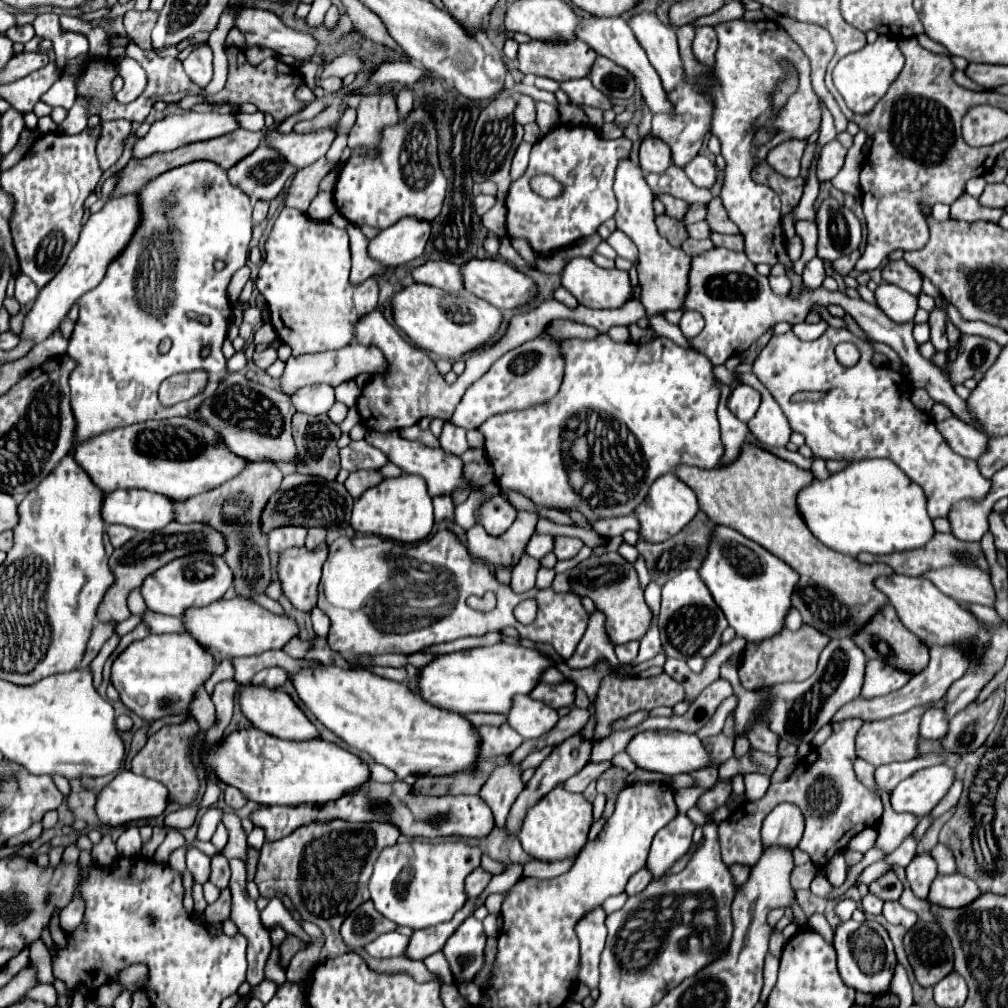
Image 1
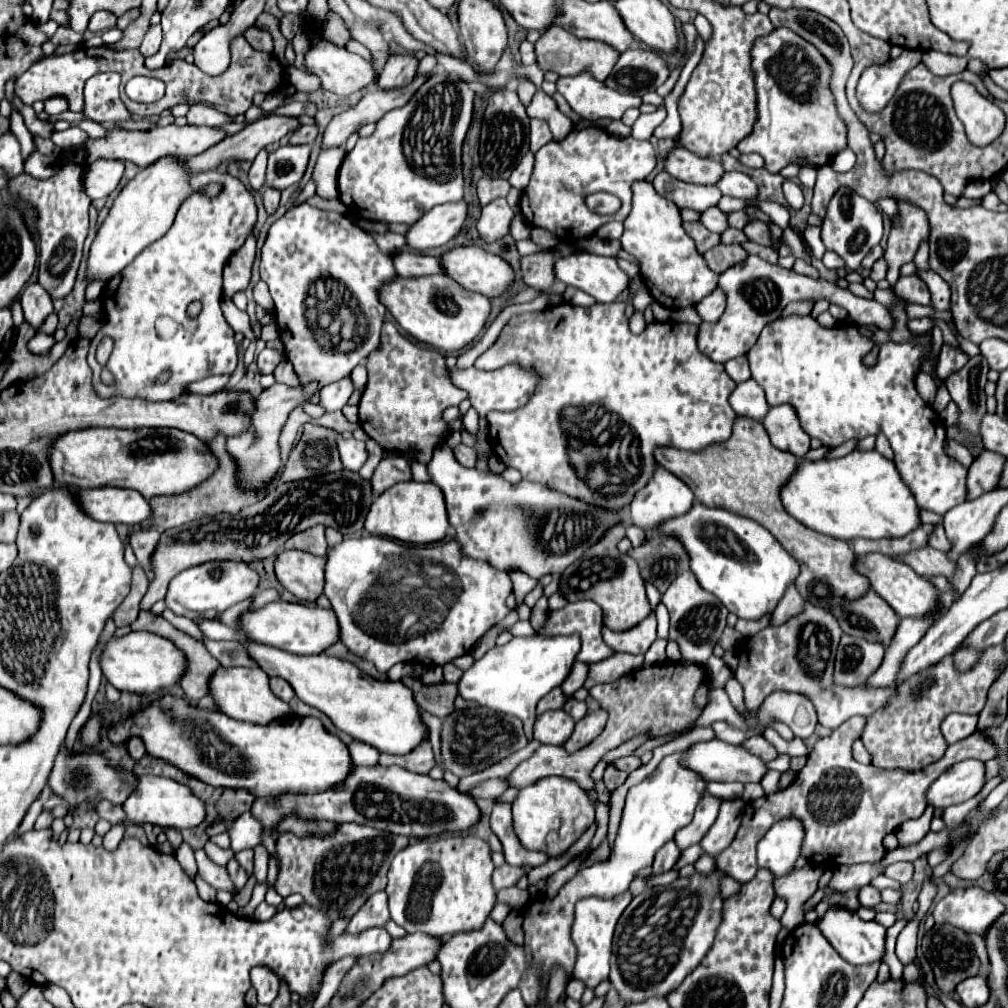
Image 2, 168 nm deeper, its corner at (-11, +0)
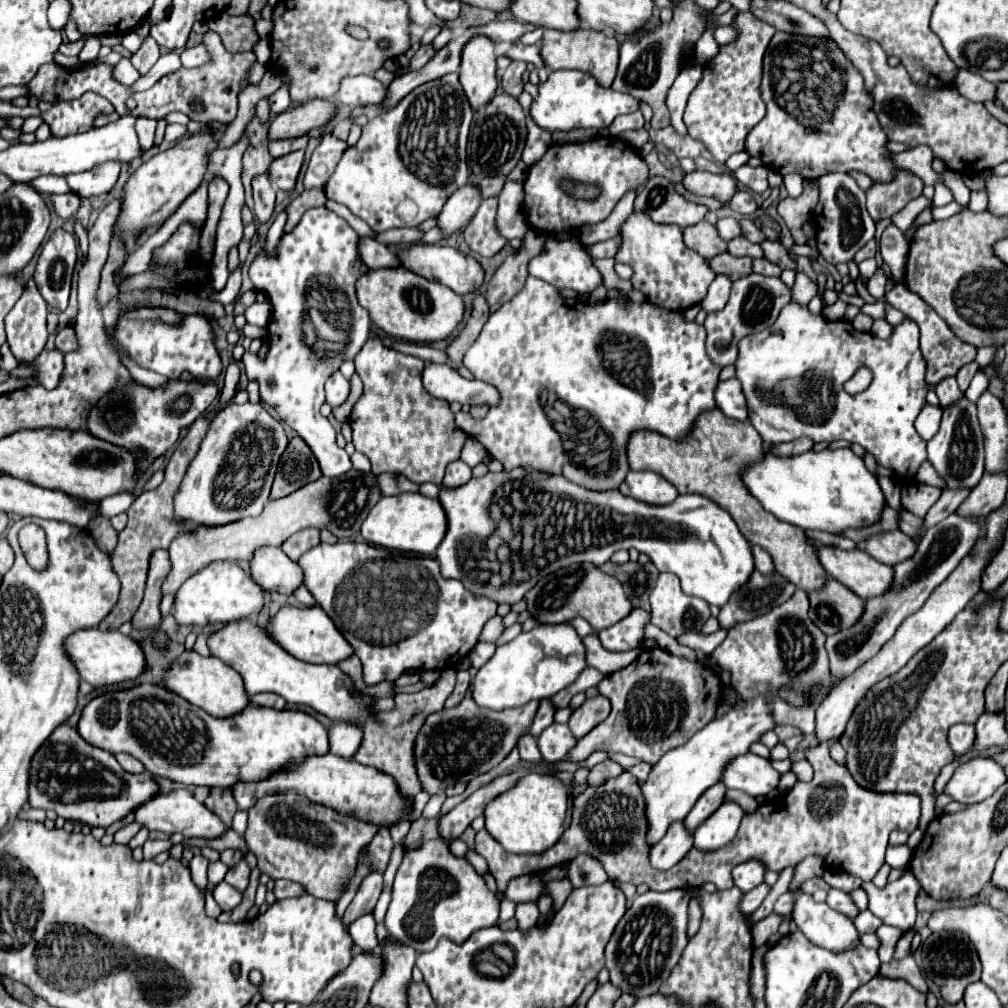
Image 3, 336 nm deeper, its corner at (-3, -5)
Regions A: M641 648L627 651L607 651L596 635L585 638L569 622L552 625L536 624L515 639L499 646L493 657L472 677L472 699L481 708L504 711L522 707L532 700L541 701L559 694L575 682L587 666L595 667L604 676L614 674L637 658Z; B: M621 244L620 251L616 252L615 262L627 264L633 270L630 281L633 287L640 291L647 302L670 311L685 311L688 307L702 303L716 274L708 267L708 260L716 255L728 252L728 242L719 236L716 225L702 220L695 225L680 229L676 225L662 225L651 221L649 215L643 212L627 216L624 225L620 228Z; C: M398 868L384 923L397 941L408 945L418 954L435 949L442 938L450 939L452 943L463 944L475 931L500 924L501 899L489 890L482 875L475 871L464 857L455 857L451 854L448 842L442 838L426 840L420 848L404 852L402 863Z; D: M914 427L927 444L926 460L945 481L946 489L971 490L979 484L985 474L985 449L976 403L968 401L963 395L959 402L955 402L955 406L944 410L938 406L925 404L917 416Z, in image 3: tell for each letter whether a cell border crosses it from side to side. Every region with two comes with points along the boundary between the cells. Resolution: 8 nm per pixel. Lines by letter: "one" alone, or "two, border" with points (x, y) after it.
A: two, border (583, 638), (585, 662), (588, 665)
B: two, border (682, 230), (681, 235), (684, 244), (707, 260)
C: one
D: two, border (943, 410), (938, 429), (929, 440), (925, 441)

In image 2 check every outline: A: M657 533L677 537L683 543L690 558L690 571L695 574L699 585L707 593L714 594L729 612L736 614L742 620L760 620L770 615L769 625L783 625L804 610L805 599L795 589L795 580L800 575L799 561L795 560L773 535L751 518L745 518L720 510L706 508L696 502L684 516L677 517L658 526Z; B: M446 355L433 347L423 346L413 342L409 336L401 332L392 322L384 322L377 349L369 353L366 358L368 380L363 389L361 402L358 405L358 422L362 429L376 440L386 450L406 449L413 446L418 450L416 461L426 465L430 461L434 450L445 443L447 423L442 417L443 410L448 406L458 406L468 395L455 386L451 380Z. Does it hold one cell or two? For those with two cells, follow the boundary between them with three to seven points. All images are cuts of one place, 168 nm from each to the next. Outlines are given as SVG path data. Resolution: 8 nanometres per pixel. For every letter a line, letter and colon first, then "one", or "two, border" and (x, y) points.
A: two, border (793, 585), (786, 590), (770, 615)
B: one

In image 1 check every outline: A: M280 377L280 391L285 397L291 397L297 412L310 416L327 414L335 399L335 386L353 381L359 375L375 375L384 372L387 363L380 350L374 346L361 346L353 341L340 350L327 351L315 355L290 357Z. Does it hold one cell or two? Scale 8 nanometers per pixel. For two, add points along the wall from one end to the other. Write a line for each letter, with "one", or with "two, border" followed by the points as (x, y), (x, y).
A: two, border (334, 387), (328, 383), (306, 385), (291, 397)

